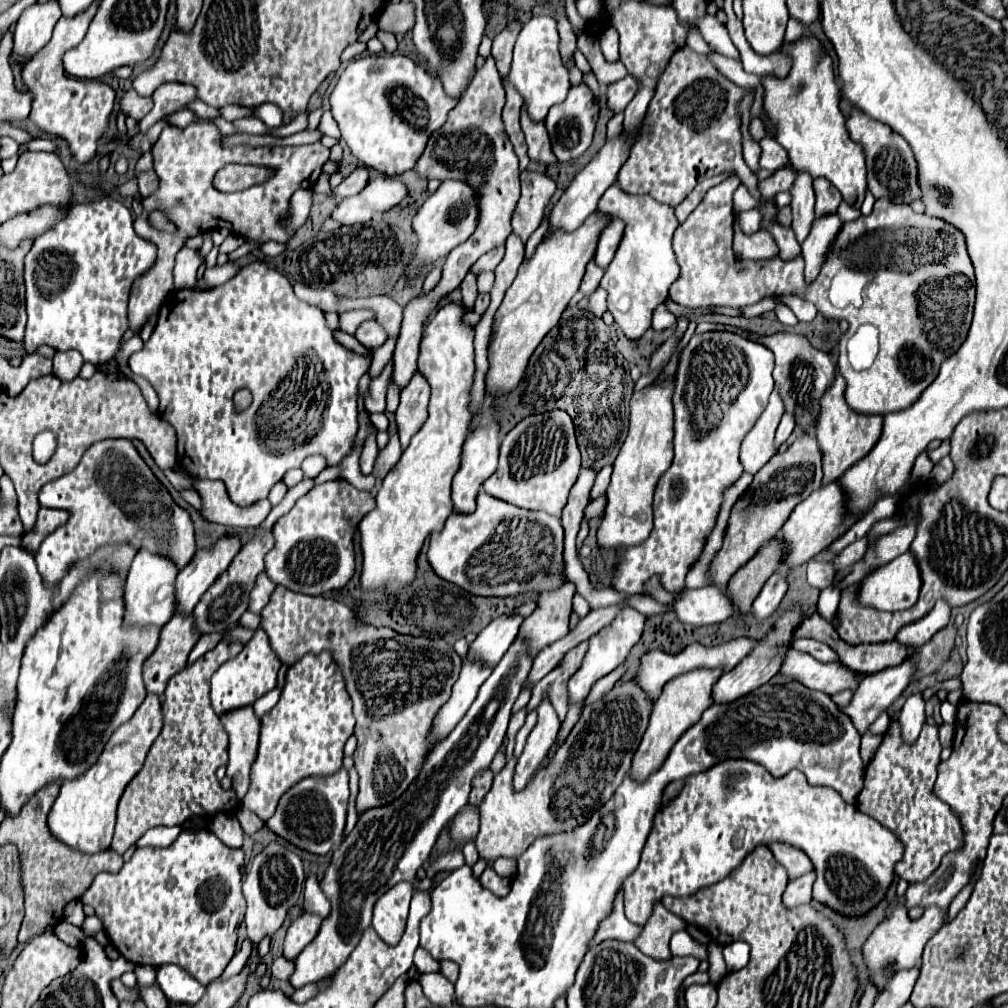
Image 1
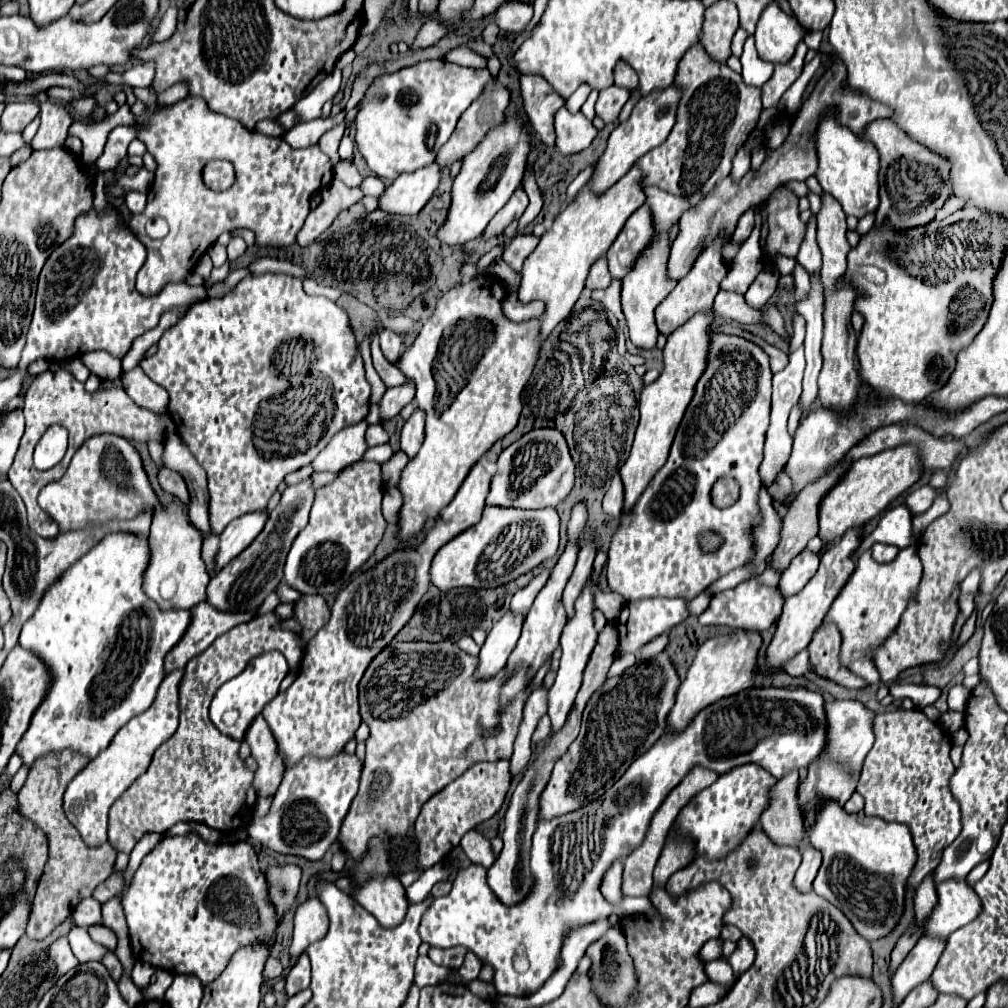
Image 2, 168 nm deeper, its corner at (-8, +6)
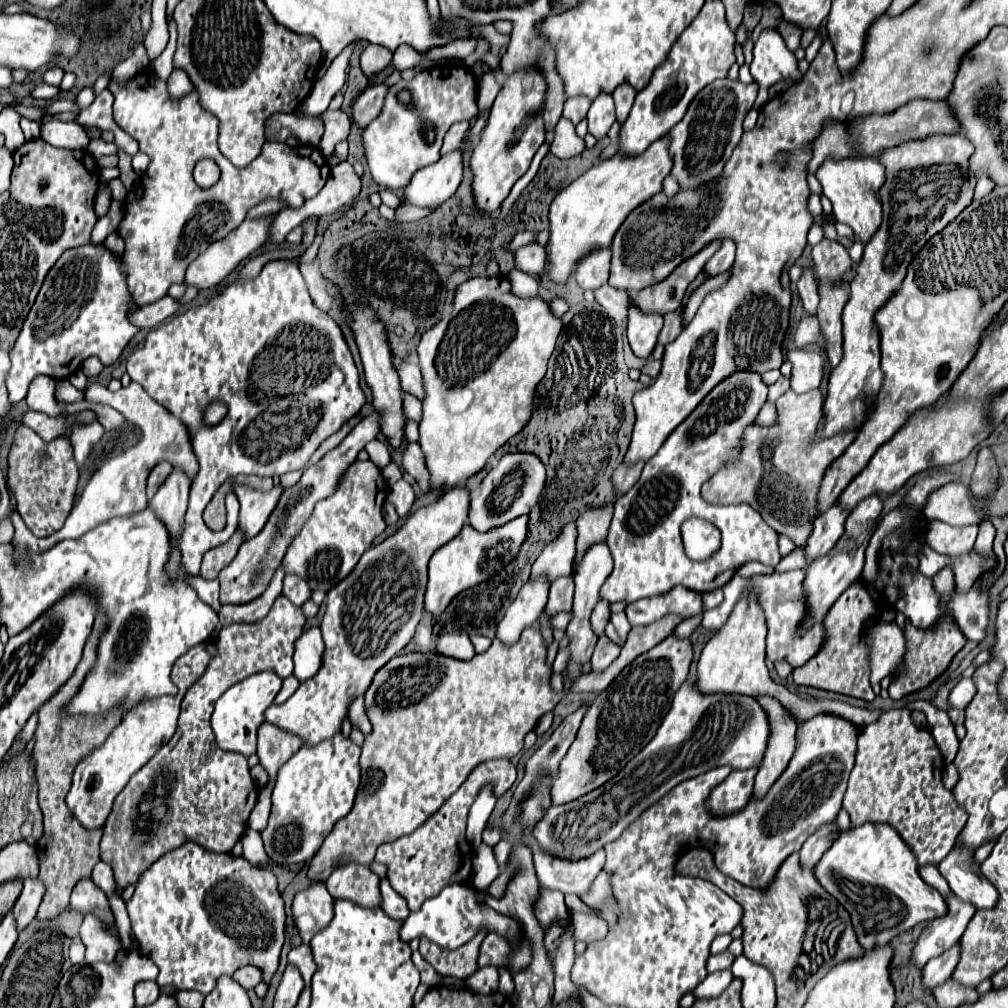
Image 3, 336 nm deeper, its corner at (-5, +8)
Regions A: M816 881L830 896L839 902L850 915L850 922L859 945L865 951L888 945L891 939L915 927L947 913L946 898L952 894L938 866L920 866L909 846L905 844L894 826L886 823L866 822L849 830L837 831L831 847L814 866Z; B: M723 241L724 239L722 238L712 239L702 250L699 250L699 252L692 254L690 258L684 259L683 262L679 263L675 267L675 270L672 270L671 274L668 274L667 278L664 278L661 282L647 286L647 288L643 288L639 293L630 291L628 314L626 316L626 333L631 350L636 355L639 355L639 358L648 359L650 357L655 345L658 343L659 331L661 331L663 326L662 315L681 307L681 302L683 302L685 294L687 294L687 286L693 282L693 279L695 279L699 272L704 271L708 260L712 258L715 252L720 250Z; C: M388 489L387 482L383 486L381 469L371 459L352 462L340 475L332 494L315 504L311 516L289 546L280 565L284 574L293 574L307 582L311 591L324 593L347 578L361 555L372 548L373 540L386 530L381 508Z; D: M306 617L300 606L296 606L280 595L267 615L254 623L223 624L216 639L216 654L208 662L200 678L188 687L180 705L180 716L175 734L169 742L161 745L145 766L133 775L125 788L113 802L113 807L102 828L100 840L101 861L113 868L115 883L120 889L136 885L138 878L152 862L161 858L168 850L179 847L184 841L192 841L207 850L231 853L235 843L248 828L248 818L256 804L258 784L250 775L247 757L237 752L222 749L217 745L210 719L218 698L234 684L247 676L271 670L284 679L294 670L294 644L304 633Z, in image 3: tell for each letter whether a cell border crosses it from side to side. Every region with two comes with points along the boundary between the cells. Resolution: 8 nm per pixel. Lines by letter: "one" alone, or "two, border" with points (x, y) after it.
A: two, border (918, 867), (918, 876), (945, 899)
B: two, border (637, 293), (634, 300), (644, 310), (658, 312), (661, 315)
C: one
D: one

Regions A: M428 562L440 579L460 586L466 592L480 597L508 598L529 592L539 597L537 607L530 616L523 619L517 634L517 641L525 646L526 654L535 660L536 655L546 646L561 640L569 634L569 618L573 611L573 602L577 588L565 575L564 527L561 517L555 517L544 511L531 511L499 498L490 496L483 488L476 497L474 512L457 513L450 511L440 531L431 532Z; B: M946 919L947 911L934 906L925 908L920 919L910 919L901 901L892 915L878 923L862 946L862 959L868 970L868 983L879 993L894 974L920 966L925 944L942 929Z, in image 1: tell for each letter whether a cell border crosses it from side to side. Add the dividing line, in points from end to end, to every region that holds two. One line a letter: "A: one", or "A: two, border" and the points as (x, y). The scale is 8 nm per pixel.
A: two, border (568, 580), (558, 589), (544, 591), (539, 597)
B: one

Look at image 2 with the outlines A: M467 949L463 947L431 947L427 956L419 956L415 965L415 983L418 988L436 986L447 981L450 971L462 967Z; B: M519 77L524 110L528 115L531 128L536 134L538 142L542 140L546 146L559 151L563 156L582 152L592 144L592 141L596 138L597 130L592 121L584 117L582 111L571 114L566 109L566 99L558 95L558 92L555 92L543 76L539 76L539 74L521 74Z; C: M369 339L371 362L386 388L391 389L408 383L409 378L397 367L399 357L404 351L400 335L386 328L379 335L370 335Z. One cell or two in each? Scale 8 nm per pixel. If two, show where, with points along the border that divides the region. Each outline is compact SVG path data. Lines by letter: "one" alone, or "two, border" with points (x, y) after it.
A: two, border (427, 955), (434, 963), (448, 966), (451, 969)
B: two, border (565, 105), (554, 115), (554, 148)
C: two, border (379, 335), (378, 343), (382, 355), (390, 363), (396, 365)

